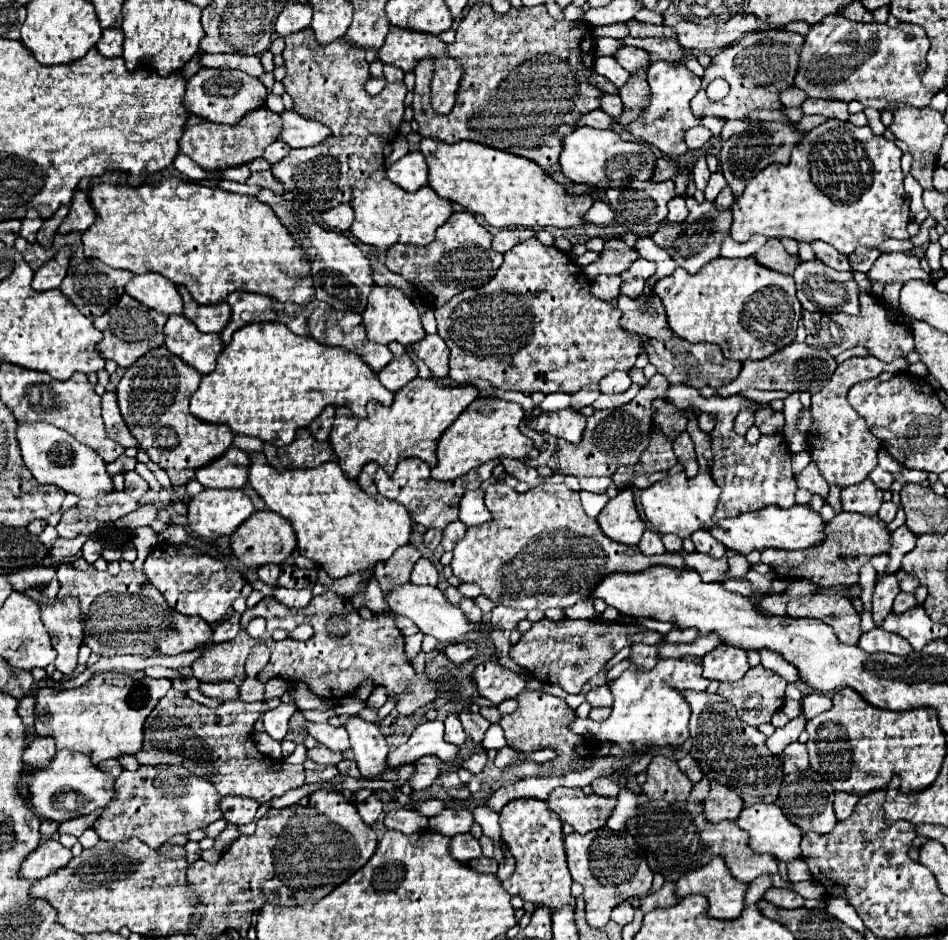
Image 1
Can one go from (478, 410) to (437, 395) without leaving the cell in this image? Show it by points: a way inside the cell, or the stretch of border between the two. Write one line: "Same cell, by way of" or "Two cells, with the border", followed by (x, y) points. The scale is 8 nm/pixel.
Two cells, with the border (432, 468), (437, 466), (437, 445), (445, 429), (478, 397)

